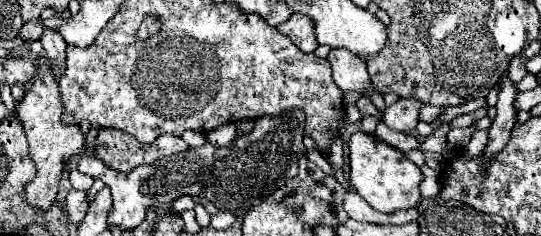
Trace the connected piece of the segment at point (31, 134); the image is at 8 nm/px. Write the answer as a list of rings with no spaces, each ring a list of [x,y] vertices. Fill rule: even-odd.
[[[40,65],[36,79],[32,81],[32,87],[26,91],[24,99],[18,103],[18,109],[16,109],[16,117],[22,123],[28,145],[30,145],[30,159],[36,167],[36,177],[28,183],[28,187],[24,189],[24,195],[26,195],[26,201],[30,207],[40,207],[42,211],[50,209],[56,201],[58,181],[66,169],[64,165],[84,151],[84,135],[80,133],[80,129],[60,123],[62,107],[60,107],[58,93],[60,93],[58,79],[56,79],[52,67]]]

